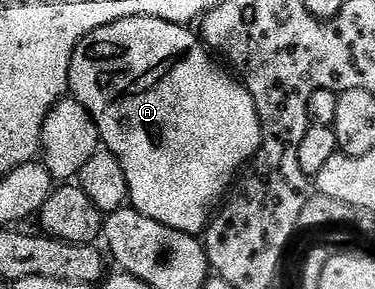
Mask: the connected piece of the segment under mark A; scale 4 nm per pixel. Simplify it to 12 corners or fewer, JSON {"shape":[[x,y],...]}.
{"shape":[[111,22],[71,54],[128,203],[200,237],[261,145],[192,27]]}

